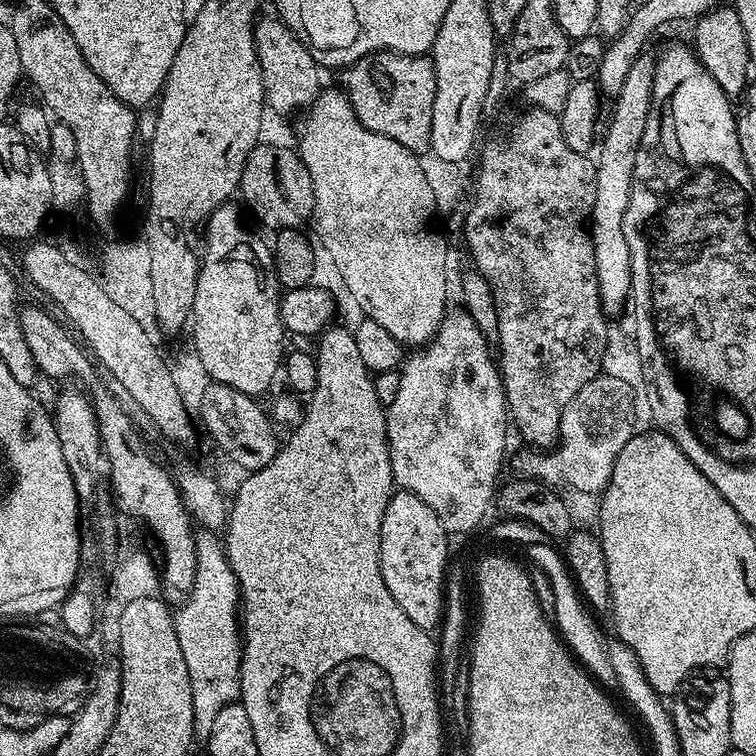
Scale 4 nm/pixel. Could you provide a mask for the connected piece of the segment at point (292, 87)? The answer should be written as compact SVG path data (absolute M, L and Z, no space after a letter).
M261 15L257 19L252 29L254 46L258 54L258 66L264 83L267 107L271 111L273 108L274 111L288 116L291 112L299 113L307 109L316 101L325 83L323 82L325 73L322 71L322 65L312 57L310 49L298 40L284 21L275 15L272 16Z

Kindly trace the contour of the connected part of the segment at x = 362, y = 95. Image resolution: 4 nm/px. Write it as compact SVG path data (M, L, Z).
M373 52L351 65L343 76L343 91L348 93L350 106L354 106L354 114L358 122L366 126L366 130L394 138L398 146L406 146L406 150L417 154L427 153L431 149L436 71L427 55L404 56L400 52Z

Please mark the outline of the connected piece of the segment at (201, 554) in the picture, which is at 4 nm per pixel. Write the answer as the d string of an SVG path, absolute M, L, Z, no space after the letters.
M199 533L196 536L196 573L194 590L186 603L179 605L176 617L178 646L182 646L182 658L186 658L186 670L190 670L190 690L194 694L195 735L207 738L212 733L214 718L227 704L237 703L240 695L240 653L242 651L242 624L238 617L240 610L240 587L234 570L228 561L228 553L219 535Z

